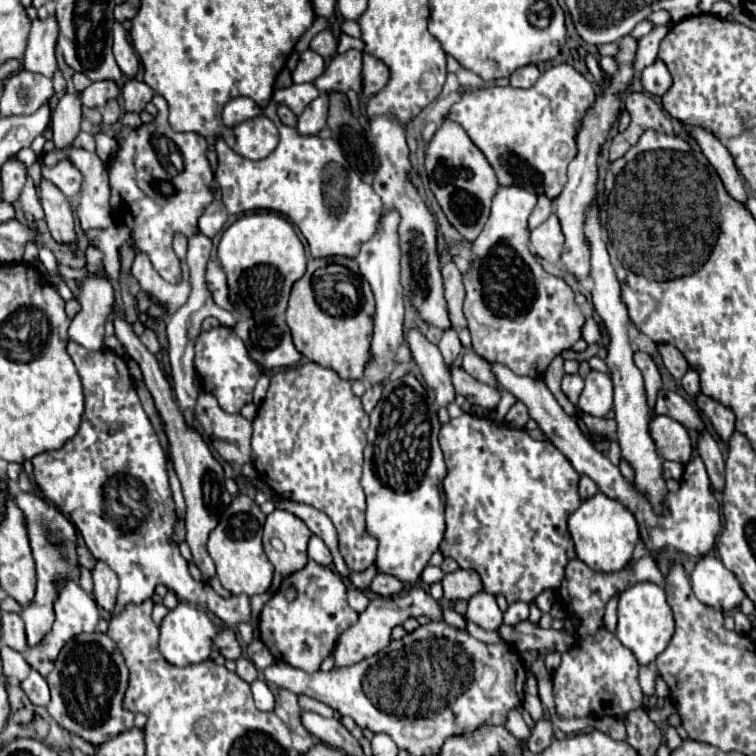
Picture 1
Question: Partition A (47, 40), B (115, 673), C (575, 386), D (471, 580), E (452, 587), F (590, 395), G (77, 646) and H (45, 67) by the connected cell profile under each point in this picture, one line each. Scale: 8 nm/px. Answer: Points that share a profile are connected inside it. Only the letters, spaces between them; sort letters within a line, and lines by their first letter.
A H
B G
C
D E
F

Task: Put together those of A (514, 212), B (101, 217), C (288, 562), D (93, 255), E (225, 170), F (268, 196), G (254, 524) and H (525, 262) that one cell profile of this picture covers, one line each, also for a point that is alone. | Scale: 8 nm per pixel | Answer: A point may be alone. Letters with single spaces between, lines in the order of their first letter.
A H
B
C
D
E F
G

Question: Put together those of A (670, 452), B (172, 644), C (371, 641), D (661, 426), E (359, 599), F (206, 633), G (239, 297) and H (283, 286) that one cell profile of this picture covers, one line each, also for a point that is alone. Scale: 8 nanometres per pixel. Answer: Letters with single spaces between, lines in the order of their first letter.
A D
B F
C
E
G H

